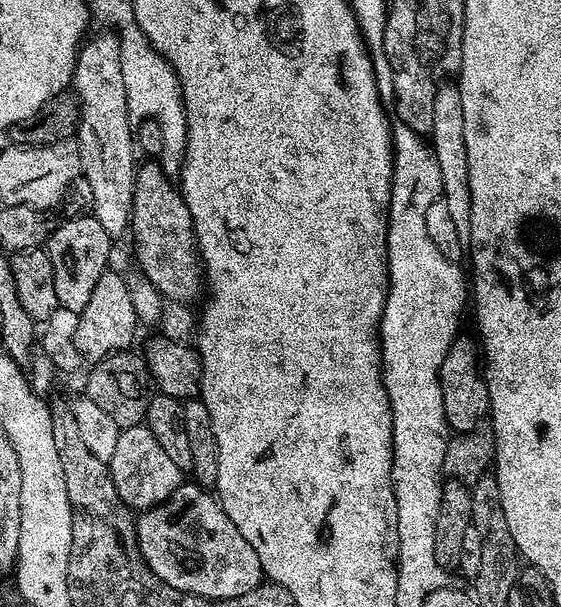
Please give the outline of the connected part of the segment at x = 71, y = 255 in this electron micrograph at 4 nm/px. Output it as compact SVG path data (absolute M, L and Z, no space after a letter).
M92 215L71 217L61 222L49 234L47 252L51 259L51 271L55 271L55 299L58 306L77 314L87 307L95 283L110 268L109 245L111 239L103 226Z

